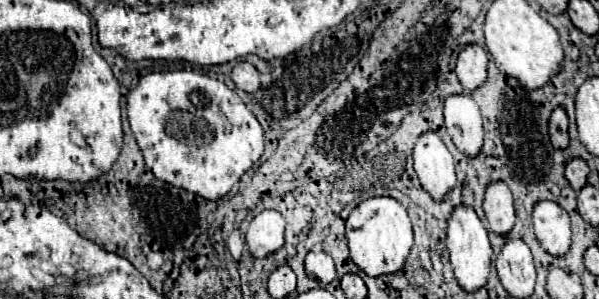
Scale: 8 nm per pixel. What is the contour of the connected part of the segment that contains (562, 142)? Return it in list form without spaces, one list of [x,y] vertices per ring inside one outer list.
[[[557,107],[549,119],[549,135],[551,143],[557,149],[565,149],[569,145],[569,133],[567,133],[567,113]]]

